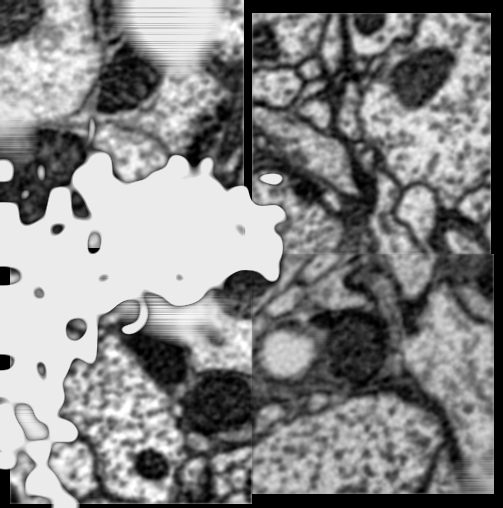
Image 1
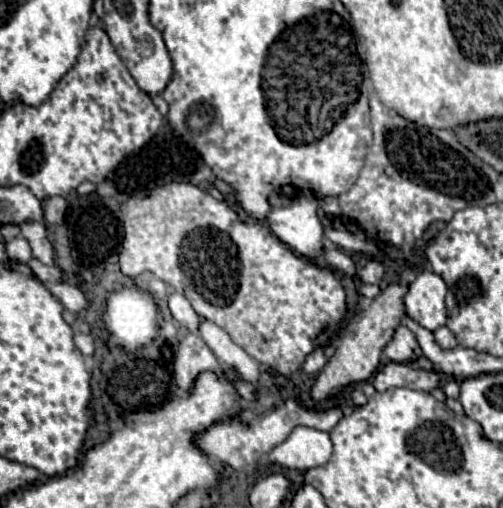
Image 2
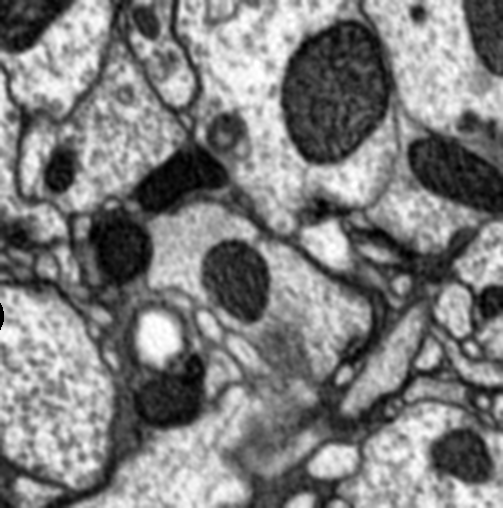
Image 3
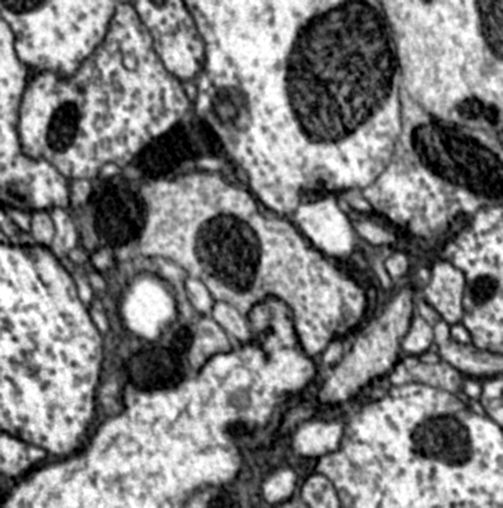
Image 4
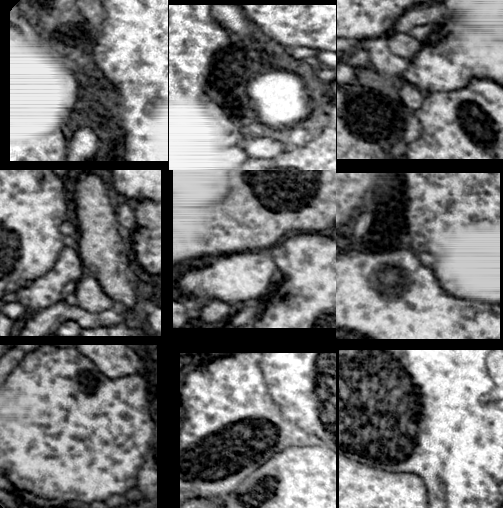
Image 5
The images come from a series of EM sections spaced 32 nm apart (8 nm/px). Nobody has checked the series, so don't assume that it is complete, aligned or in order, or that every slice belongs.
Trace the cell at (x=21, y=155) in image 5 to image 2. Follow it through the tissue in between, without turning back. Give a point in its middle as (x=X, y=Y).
(x=405, y=472)

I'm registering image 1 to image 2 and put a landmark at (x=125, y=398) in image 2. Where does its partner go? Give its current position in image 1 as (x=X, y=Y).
(x=369, y=363)

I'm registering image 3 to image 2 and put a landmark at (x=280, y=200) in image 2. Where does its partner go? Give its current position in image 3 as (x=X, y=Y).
(x=306, y=214)

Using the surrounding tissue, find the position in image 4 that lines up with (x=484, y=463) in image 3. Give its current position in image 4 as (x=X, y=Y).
(x=467, y=449)

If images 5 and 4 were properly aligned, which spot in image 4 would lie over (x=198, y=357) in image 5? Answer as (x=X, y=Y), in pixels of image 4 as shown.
(x=403, y=238)

